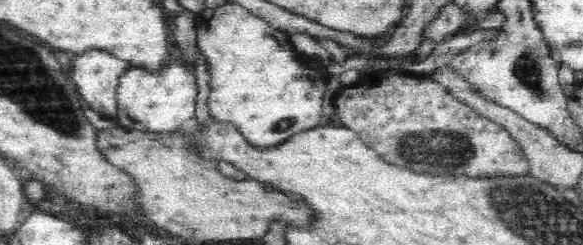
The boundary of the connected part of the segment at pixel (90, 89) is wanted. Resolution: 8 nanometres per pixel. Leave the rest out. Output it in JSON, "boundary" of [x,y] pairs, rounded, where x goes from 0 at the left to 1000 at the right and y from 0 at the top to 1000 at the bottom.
{"boundary":[[[160,196],[134,224],[118,290],[123,331],[130,343],[139,408],[175,478],[197,486],[202,465],[201,367],[208,310],[228,265],[221,249],[208,249],[184,208]]]}

